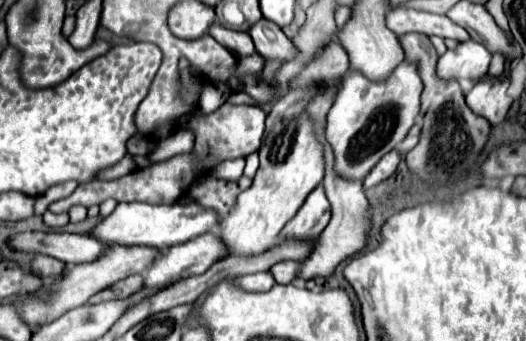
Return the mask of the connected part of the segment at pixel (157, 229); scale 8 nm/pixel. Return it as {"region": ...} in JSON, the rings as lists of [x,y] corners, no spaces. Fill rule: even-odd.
{"region":[[[130,202],[130,204],[118,204],[114,212],[106,218],[102,218],[92,230],[92,238],[102,240],[104,244],[124,244],[124,246],[154,246],[154,248],[170,248],[176,244],[184,244],[204,232],[210,230],[210,226],[218,224],[216,212],[200,208],[200,204],[192,202],[186,206],[180,204],[144,204],[144,202]]]}

